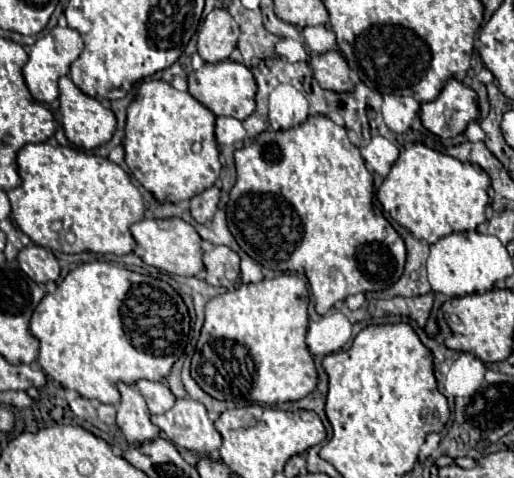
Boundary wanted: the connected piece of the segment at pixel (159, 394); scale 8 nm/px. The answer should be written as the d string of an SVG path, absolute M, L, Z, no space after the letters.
M138 380L136 382L138 392L144 396L148 408L152 414L164 414L166 410L170 410L176 402L174 394L170 392L170 388L164 382L150 382L150 380Z

